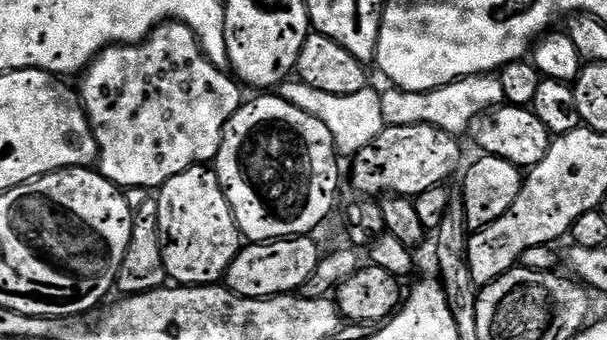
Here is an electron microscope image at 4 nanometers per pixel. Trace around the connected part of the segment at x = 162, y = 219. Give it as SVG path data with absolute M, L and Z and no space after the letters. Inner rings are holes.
M195 165L182 175L174 175L160 186L154 199L158 203L162 259L169 278L180 287L221 284L241 251L242 234L215 168Z

